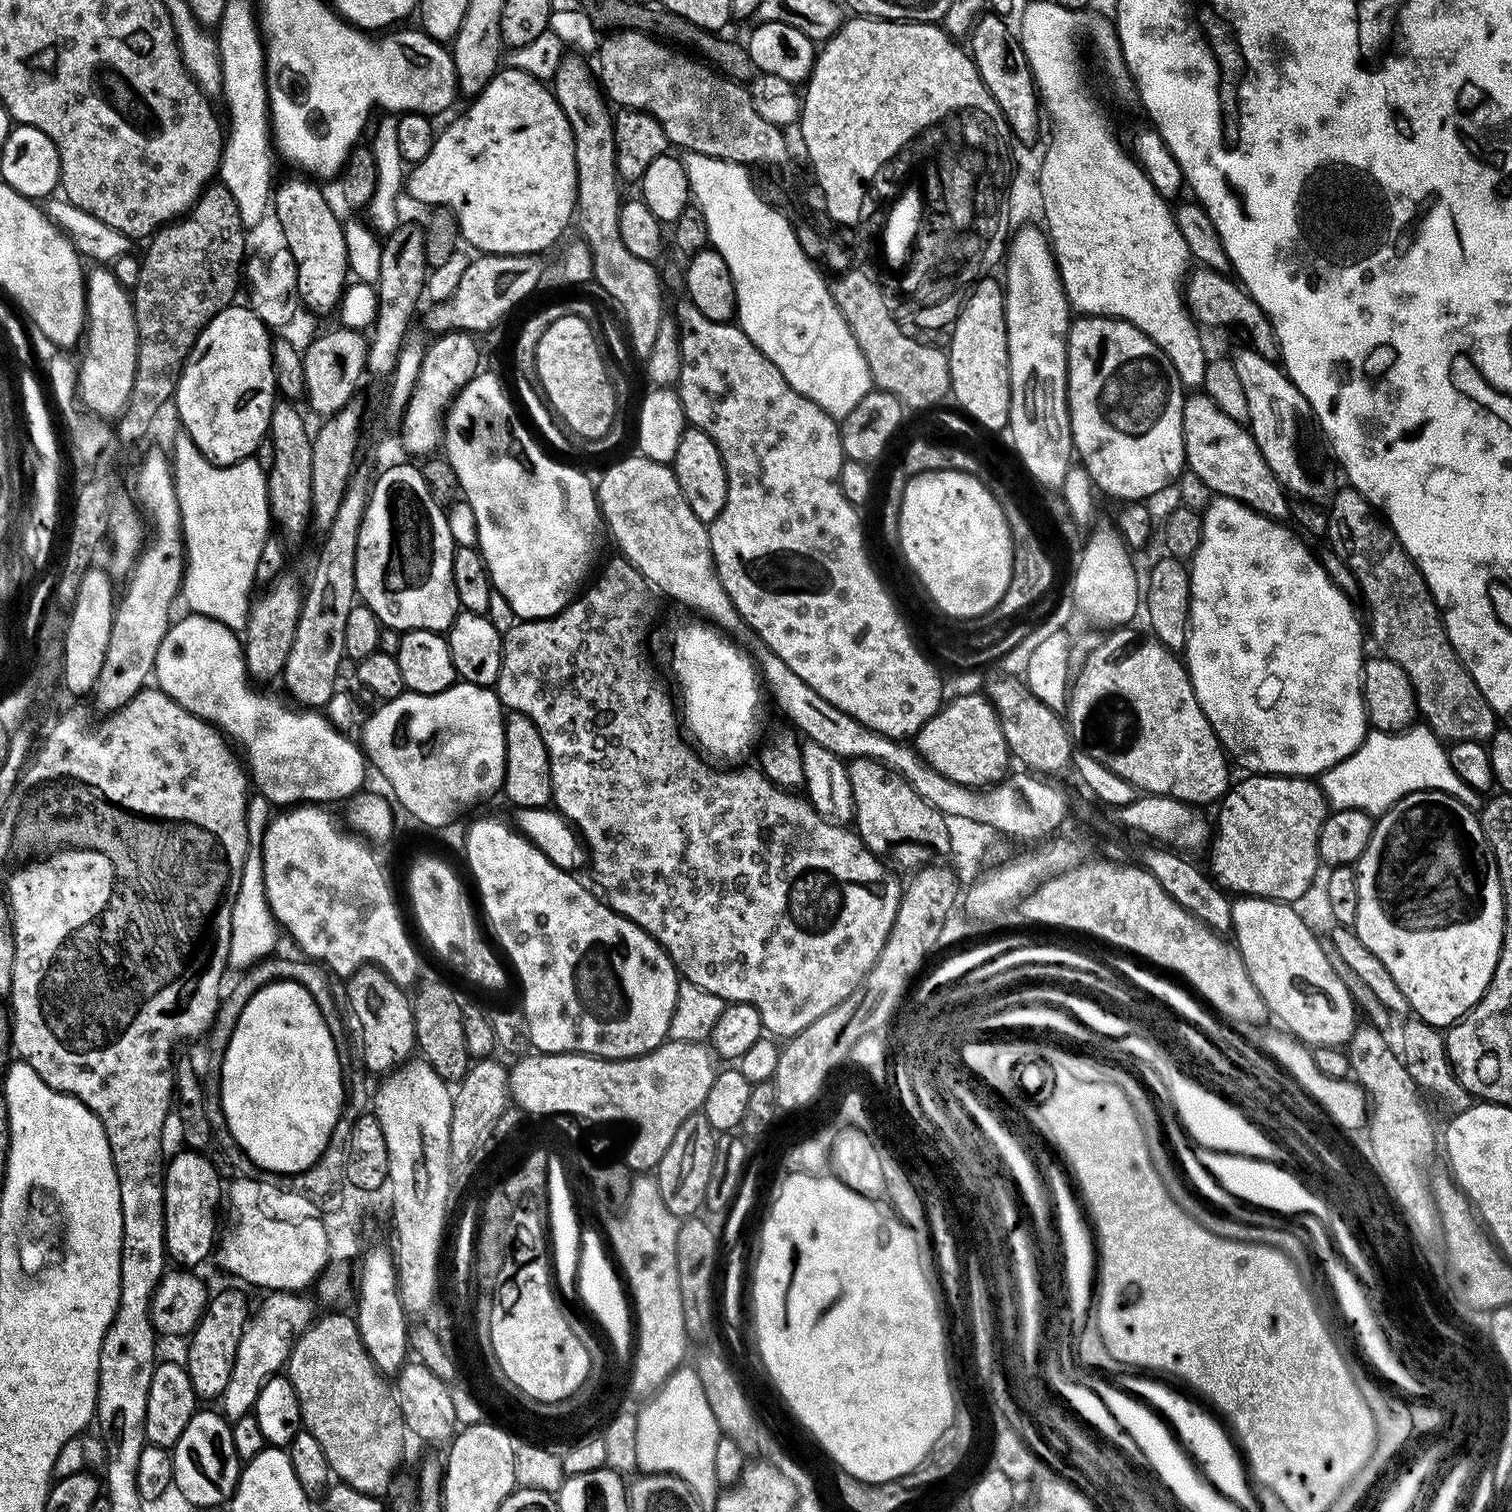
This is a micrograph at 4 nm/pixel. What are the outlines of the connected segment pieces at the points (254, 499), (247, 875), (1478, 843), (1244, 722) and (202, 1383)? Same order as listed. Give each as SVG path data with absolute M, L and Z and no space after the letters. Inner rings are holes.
M180 430L177 433L172 452L170 448L170 467L172 481L176 483L180 530L186 553L182 600L184 596L189 613L209 616L222 622L227 628L243 630L248 625L250 597L256 584L255 567L258 565L263 543L270 535L268 473L265 468L258 466L255 458L240 460L236 464L212 464L198 450L198 446L194 446L187 432Z
M259 792L253 793L247 804L247 856L243 862L238 898L231 914L231 940L228 965L231 969L246 970L260 960L269 957L276 942L278 926L272 919L268 899L265 896L263 844L268 821L272 817L272 805Z
M1411 792L1377 819L1371 840L1355 869L1359 892L1358 914L1354 925L1356 936L1361 940L1362 946L1390 972L1390 977L1405 996L1411 1011L1434 1028L1447 1029L1461 1020L1483 998L1484 992L1490 986L1490 978L1498 966L1504 937L1504 885L1500 883L1496 860L1492 857L1492 849L1488 847L1488 840L1484 837L1479 815L1458 798L1445 792Z
M1217 495L1210 500L1212 501L1209 502L1208 509L1203 509L1202 512L1202 538L1200 539L1200 545L1196 553L1192 555L1190 561L1190 610L1188 611L1188 643L1186 645L1186 653L1188 652L1188 656L1186 655L1186 667L1188 669L1188 677L1192 683L1192 689L1198 698L1198 706L1202 706L1202 710L1206 714L1210 726L1216 731L1216 737L1219 738L1221 744L1224 746L1225 753L1227 753L1235 763L1237 760L1242 767L1248 768L1244 770L1247 770L1249 773L1268 773L1276 776L1297 776L1307 778L1319 777L1338 762L1342 762L1350 754L1354 754L1358 750L1358 746L1362 746L1364 737L1367 736L1370 731L1368 712L1364 708L1364 689L1362 687L1364 661L1366 659L1366 653L1364 653L1364 636L1366 640L1365 629L1364 632L1360 629L1360 620L1356 617L1356 608L1352 605L1351 598L1332 581L1331 574L1320 565L1319 558L1287 528L1289 526L1287 523L1263 516L1260 512L1256 512L1254 509L1243 504L1243 502L1235 500L1232 497ZM1246 556L1260 556L1260 558L1262 558L1262 560L1260 560L1262 566L1258 564L1258 566L1248 566L1248 568L1246 568Z
M224 1288L209 1299L204 1316L193 1329L188 1344L186 1367L188 1377L201 1401L220 1398L230 1381L234 1369L235 1354L242 1339L243 1330L249 1324L248 1300L236 1288Z

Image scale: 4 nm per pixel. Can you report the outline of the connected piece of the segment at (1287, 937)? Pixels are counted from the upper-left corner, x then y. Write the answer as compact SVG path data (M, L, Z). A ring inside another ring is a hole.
M1241 895L1231 901L1231 908L1231 931L1236 932L1234 944L1238 949L1239 959L1262 999L1273 1013L1276 1011L1278 1019L1284 1020L1283 1027L1308 1046L1347 1045L1356 1029L1356 1021L1354 1022L1356 1005L1344 982L1340 980L1330 966L1329 959L1323 954L1318 936L1306 928L1306 923L1294 914L1294 910L1287 903Z

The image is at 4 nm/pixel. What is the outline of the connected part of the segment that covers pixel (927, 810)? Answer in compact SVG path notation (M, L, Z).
M858 757L847 765L850 789L853 790L853 806L855 808L854 828L864 841L864 847L877 854L885 854L891 848L900 848L903 844L913 844L916 848L936 848L949 843L950 826L944 813L939 812L930 802L915 792L914 786L899 773L870 757Z

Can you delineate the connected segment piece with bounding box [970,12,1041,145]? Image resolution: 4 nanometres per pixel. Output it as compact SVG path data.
M993 12L983 13L976 21L970 33L972 48L970 55L976 64L983 84L990 90L991 96L998 102L1004 115L1005 123L1013 132L1015 141L1034 145L1040 138L1040 95L1036 86L1035 76L1022 50L1019 37L1008 28L1003 17Z

